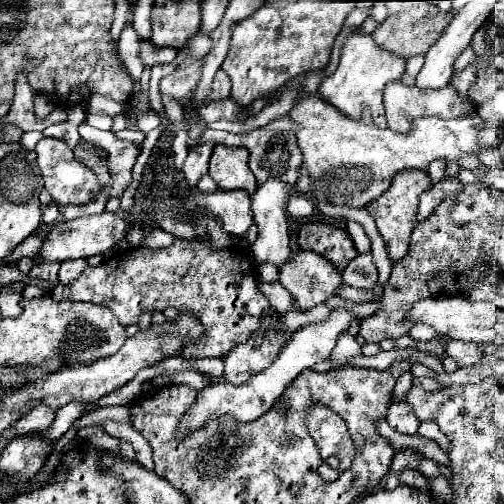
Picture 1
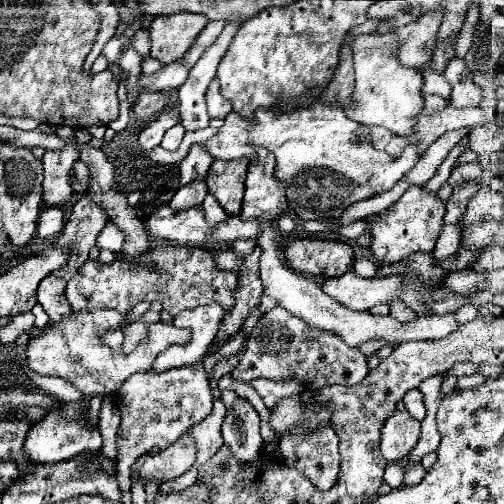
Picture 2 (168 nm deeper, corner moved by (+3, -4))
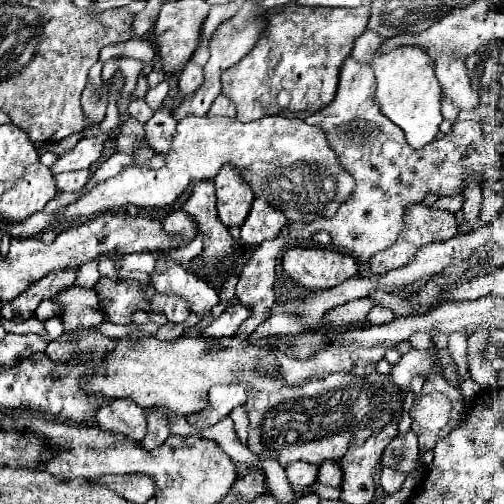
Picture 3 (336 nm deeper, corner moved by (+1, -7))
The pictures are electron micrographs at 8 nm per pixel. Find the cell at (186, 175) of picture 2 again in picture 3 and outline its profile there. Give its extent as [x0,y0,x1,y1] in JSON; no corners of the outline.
[182,180,238,274]

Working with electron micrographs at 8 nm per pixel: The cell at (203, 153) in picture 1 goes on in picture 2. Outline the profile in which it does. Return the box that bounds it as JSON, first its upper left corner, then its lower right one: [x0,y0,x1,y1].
[170,181,208,211]

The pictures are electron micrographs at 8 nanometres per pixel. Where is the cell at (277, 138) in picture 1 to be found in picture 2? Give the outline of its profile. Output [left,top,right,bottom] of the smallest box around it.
[242,149,288,219]

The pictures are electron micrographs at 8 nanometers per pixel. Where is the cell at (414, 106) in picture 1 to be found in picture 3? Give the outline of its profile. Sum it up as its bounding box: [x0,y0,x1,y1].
[288,56,484,260]

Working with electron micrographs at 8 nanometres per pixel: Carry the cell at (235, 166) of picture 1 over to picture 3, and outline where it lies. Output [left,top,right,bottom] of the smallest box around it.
[214,166,254,226]

